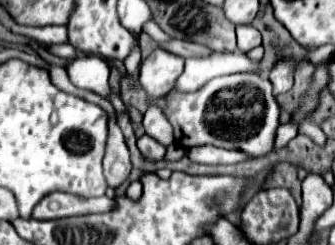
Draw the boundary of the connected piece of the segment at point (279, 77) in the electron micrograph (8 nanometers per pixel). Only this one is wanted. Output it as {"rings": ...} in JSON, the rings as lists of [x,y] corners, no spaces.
{"rings":[[[277,63],[271,69],[271,83],[273,83],[273,95],[283,95],[293,87],[293,71],[291,63]]]}

